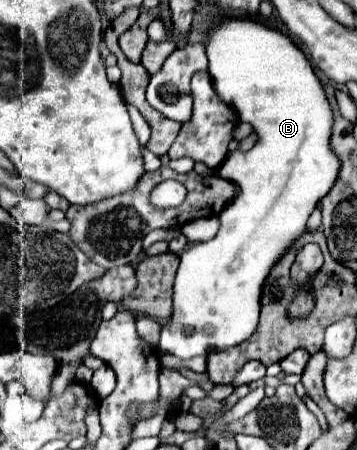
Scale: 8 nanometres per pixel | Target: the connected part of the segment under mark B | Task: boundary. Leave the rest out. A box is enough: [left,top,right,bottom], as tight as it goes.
[158,19,340,359]

